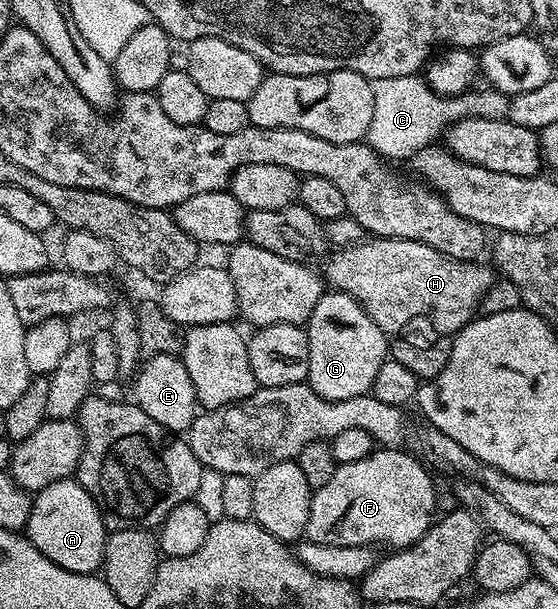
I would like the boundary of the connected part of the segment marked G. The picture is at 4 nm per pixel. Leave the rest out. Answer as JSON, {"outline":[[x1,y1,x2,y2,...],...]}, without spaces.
{"outline":[[324,292,321,300,317,300,317,308,313,308,313,316,307,321,305,329,309,336,309,372,307,373,306,383,313,388,313,392,317,392,317,396,321,396,326,402,340,402,350,398,359,398,370,391,371,385,377,380,377,372,381,372,381,364,388,361,389,338,381,328,377,328,377,324,373,324,373,320,367,314,367,310,356,298,351,298,347,294,338,292]]}

